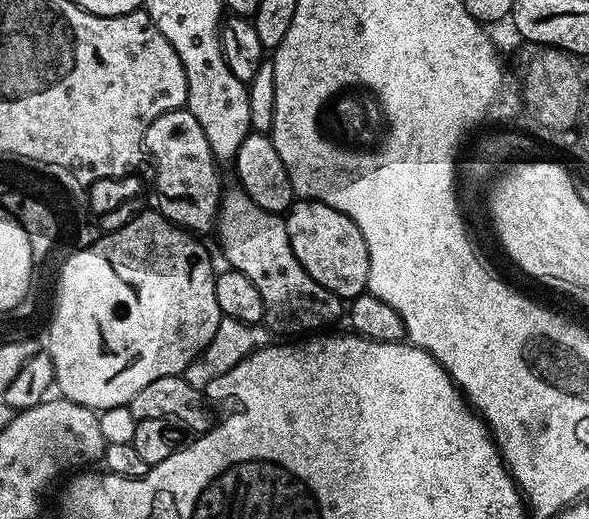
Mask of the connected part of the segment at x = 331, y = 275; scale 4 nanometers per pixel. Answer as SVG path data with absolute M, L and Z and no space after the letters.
M297 198L284 213L284 217L287 238L291 242L295 258L299 258L299 266L303 266L303 270L307 270L307 274L311 274L311 278L319 282L319 286L342 298L359 296L368 289L367 242L363 242L359 226L355 226L355 222L347 218L347 214L318 200Z

